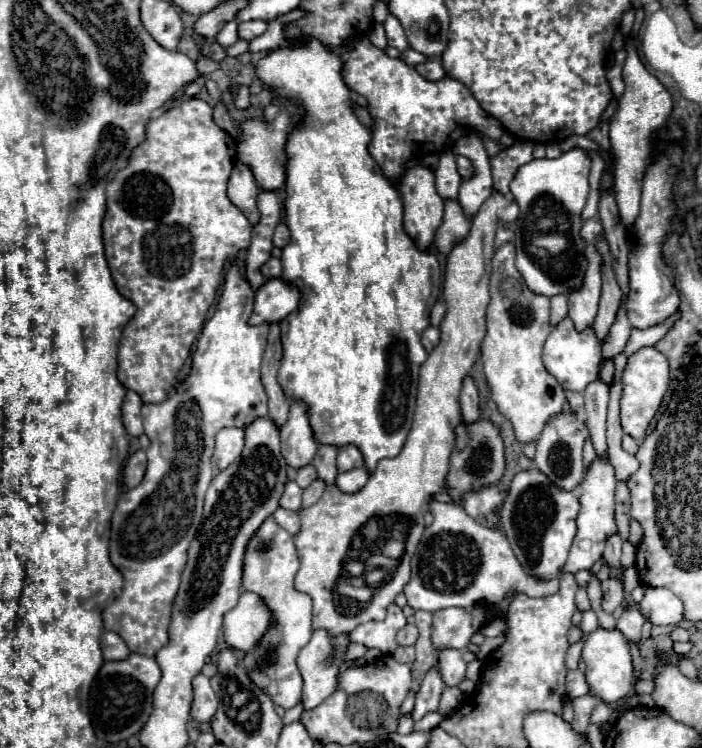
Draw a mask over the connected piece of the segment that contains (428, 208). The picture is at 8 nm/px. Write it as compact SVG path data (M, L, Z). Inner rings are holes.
M431 166L409 168L399 180L399 192L405 204L405 230L419 248L429 248L443 220L443 198L435 190L435 172Z

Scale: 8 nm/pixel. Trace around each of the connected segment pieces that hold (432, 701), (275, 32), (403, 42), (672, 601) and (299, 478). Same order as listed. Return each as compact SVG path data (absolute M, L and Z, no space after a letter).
M439 662L425 674L417 694L415 694L415 708L413 708L413 720L419 720L427 712L435 712L439 708L439 698L443 692L443 680L439 672Z
M293 8L291 12L287 14L281 14L279 18L271 20L269 22L269 28L265 34L253 38L249 42L249 52L251 54L257 54L257 52L267 52L267 50L273 50L273 48L279 48L283 44L283 36L285 36L285 28L293 22L299 22L301 18L305 18L307 12L303 8Z
M389 14L383 26L385 26L385 32L387 32L389 46L395 46L395 48L399 48L401 52L405 52L405 50L409 48L409 42L407 42L407 36L405 36L405 30L403 30L401 22L399 22L393 14Z
M647 588L641 600L641 612L653 624L677 626L683 622L683 602L667 588Z
M309 464L309 466L303 466L303 468L299 468L299 470L297 470L295 482L299 482L299 486L301 486L301 488L307 488L315 478L317 478L317 472L315 472L315 468Z

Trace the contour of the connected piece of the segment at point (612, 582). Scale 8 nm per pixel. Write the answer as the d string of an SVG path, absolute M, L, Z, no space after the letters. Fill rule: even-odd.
M611 576L601 582L601 588L603 588L603 610L611 614L623 600L623 584L619 582L619 578Z

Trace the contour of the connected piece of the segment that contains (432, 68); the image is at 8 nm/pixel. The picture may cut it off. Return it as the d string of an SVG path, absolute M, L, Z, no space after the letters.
M431 58L431 60L423 62L423 64L417 64L415 68L417 68L417 72L419 72L423 78L427 78L427 80L439 80L439 78L445 76L445 70L443 70L439 58Z

